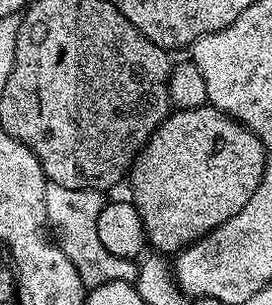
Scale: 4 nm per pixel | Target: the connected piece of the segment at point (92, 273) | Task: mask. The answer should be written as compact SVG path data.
M49 182L46 187L46 207L51 226L58 229L59 246L78 270L85 288L91 289L110 281L124 280L133 284L139 266L131 259L116 257L110 253L98 236L98 216L105 205L103 194L94 190L72 190L64 185Z

